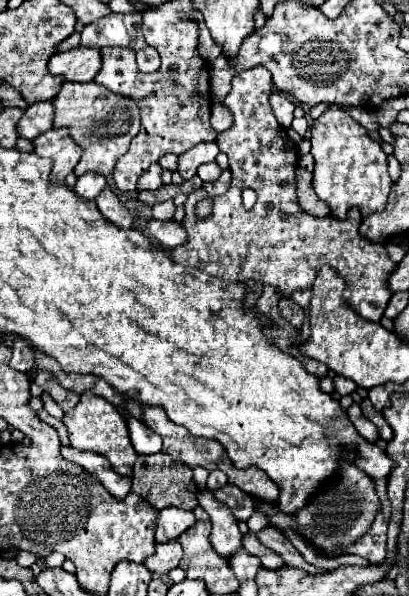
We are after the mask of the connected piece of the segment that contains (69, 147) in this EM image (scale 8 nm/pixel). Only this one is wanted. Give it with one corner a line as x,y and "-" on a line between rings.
53,128
41,136
37,136
33,140
35,144
35,154
51,158
55,162
53,166
53,182
63,184
65,176
73,172
73,168
77,166
83,150
79,148
79,144
75,144
75,140
69,136
67,128

